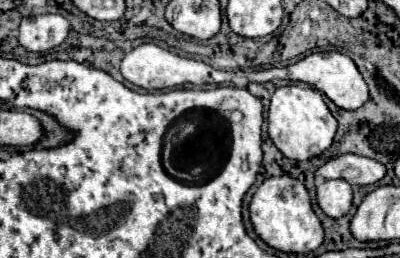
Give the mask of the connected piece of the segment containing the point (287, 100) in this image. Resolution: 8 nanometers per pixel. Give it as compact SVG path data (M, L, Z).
M282 86L278 88L272 98L270 98L270 108L268 108L268 136L274 142L274 146L290 160L310 160L312 156L320 156L334 140L336 134L336 118L330 114L328 106L322 100L322 92L310 86Z

